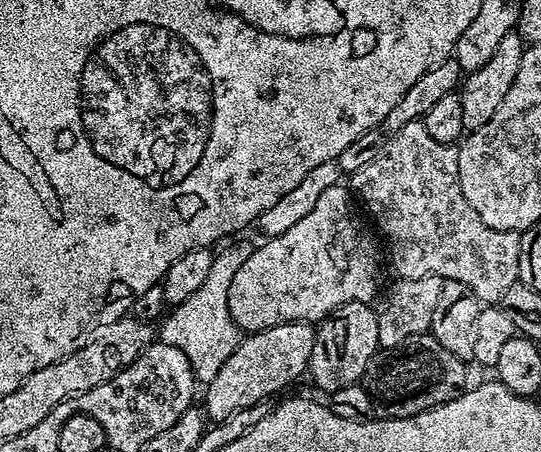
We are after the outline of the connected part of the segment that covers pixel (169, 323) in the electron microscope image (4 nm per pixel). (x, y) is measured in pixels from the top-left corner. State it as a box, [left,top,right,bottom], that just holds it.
[159,240,254,386]

